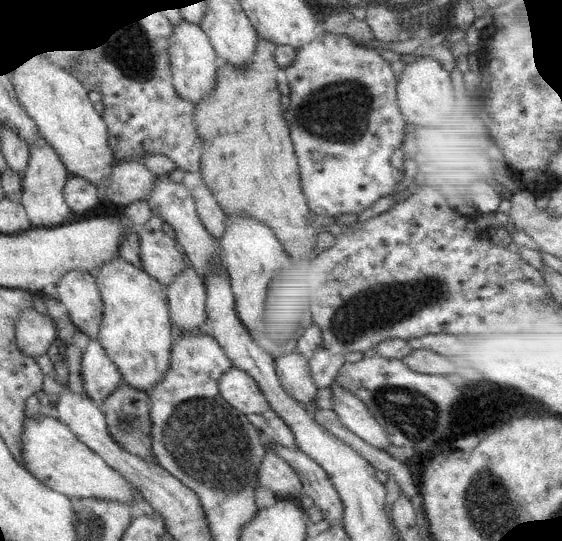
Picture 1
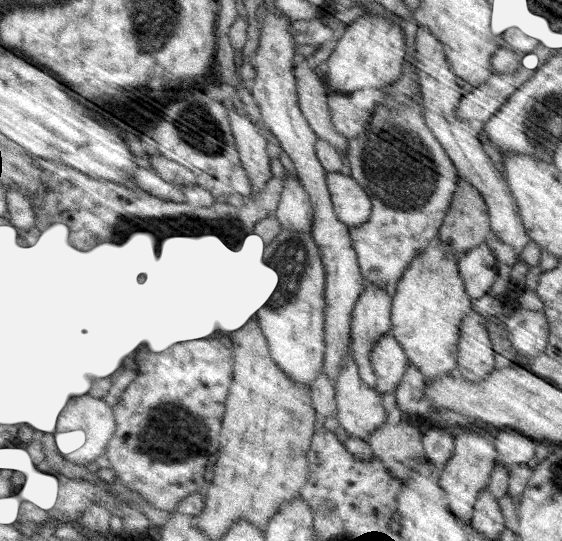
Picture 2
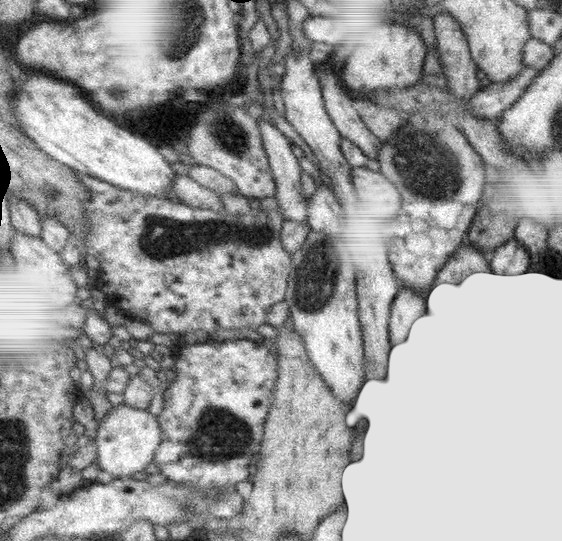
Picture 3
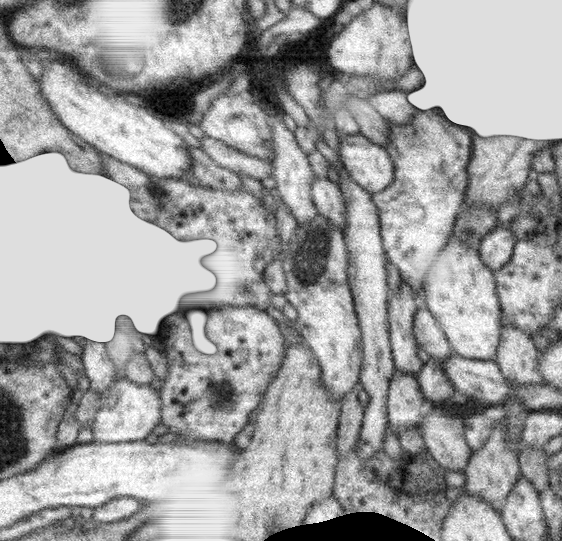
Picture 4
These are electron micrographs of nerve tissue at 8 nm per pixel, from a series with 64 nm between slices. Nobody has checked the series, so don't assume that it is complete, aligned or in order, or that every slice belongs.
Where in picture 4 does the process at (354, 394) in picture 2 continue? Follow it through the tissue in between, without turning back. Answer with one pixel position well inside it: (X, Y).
(408, 404)

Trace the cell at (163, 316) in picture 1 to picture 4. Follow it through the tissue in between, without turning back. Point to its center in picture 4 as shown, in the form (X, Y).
(461, 292)

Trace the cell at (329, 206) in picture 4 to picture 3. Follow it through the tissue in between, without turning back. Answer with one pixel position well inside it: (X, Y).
(327, 215)

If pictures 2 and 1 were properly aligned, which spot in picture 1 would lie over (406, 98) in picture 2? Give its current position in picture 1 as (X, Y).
(223, 508)

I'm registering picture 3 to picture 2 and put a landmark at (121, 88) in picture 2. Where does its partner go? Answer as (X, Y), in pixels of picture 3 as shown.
(147, 94)

